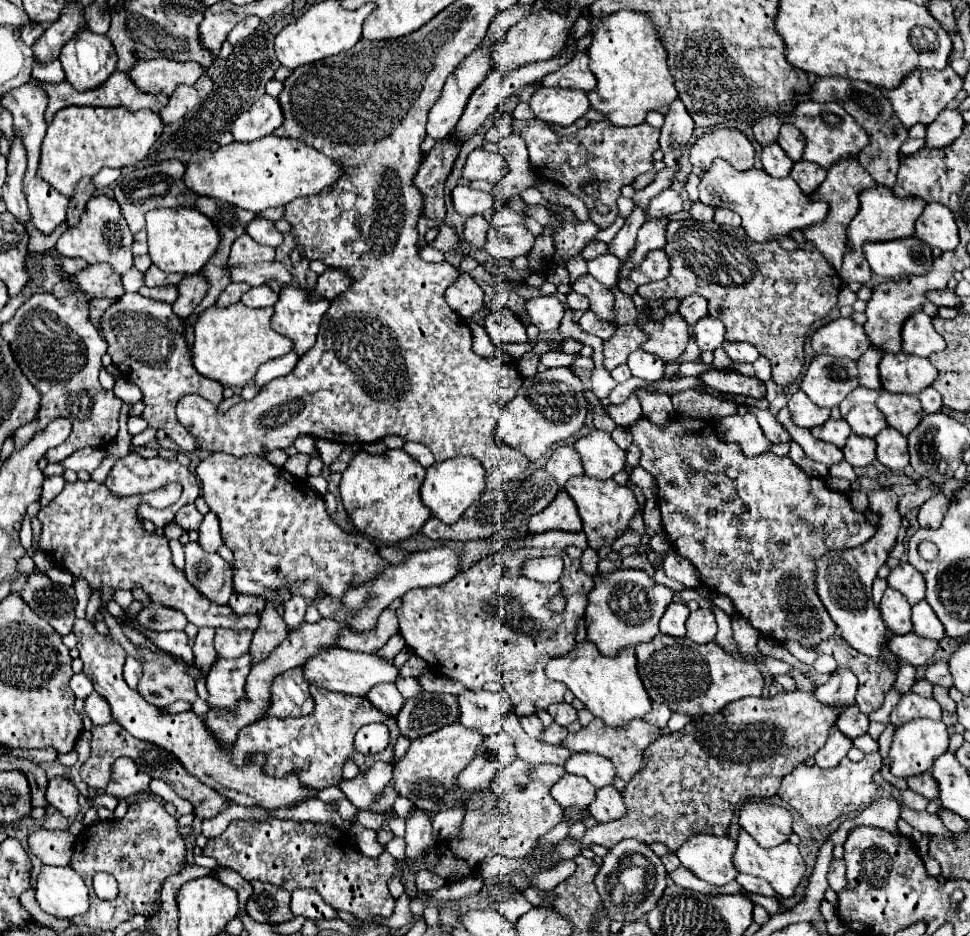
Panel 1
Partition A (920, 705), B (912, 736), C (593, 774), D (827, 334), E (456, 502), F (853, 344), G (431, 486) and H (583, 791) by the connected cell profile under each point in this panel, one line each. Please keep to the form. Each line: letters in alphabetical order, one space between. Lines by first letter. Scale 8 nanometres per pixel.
A
B
C
D F
E G
H

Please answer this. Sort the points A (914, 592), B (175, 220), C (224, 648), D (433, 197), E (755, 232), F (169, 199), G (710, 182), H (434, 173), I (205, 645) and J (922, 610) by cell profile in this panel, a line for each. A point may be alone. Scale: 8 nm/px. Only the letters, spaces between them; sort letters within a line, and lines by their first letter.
A
B
C
D H
E G
F
I
J

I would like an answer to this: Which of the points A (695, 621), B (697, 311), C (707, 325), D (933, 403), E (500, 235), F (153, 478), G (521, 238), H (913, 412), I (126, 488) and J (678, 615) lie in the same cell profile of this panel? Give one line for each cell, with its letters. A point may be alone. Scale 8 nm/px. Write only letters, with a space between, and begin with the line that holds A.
A
B
C
D
E G
F I
H
J

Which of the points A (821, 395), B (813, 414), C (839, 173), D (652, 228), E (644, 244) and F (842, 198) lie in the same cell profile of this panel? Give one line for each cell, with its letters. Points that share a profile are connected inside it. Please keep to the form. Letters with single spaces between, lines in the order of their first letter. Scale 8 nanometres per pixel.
A
B
C F
D E

